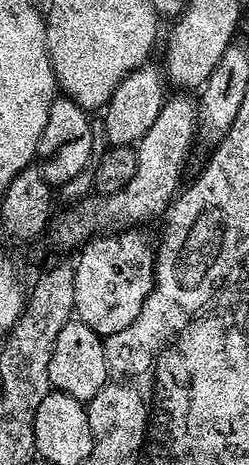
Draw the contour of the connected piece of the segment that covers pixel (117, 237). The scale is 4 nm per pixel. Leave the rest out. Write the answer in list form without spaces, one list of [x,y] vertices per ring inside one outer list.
[[[109,230],[92,237],[80,249],[75,259],[75,298],[73,311],[76,319],[91,326],[101,337],[127,330],[143,310],[143,302],[153,289],[155,279],[155,248],[145,241],[141,230]]]

